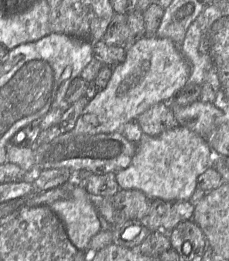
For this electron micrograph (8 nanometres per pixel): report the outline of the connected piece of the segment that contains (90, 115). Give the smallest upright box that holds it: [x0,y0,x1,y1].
[75,36,190,134]

